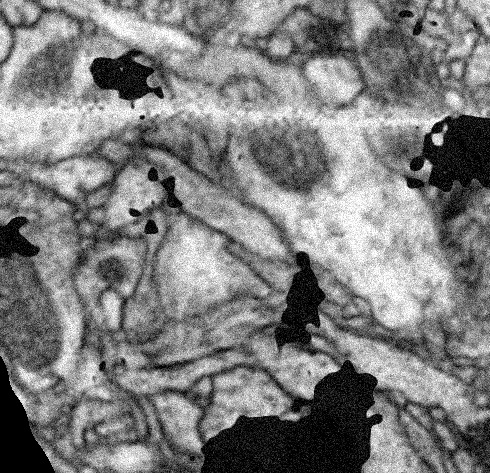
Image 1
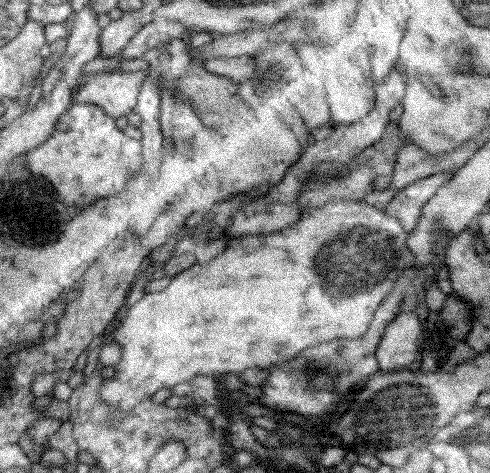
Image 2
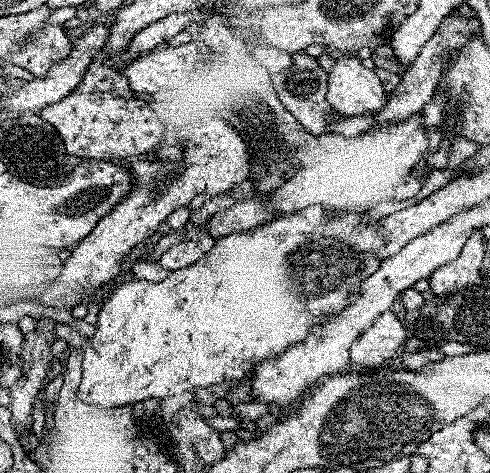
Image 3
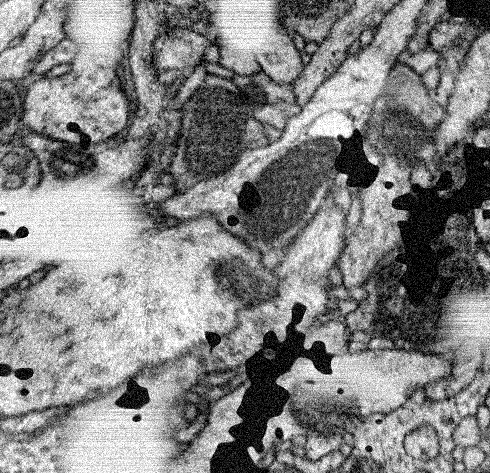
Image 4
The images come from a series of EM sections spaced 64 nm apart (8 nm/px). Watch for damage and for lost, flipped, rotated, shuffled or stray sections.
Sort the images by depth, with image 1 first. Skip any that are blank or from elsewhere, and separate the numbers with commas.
1, 2, 3, 4

